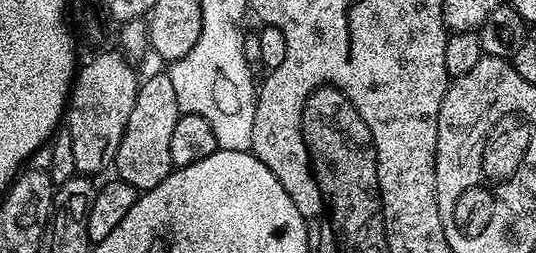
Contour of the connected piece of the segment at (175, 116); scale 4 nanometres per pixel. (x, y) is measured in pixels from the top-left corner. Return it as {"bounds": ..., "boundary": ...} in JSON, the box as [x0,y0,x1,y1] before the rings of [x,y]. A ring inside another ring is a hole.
{"bounds":[114,71,181,191],"boundary":[[[161,71],[153,77],[139,82],[134,109],[126,122],[125,133],[118,144],[114,160],[115,176],[130,183],[137,191],[153,189],[172,174],[173,163],[170,155],[170,139],[174,139],[174,127],[178,127],[181,116],[178,94],[167,72]]]}

